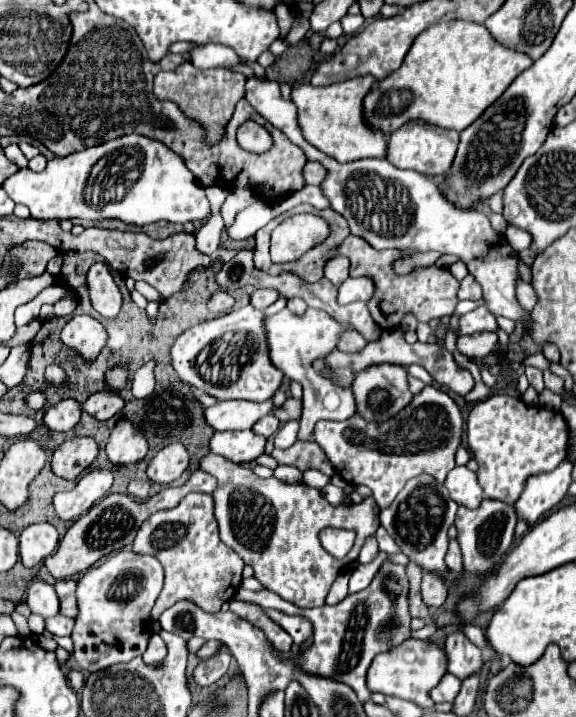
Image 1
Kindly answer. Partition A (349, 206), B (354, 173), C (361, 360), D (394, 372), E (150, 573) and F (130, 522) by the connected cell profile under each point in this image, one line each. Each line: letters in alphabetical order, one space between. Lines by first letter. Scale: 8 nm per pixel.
A B
C
D
E
F

